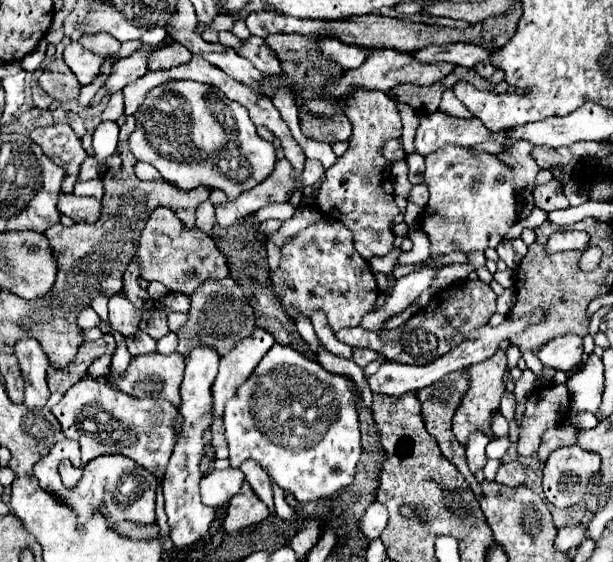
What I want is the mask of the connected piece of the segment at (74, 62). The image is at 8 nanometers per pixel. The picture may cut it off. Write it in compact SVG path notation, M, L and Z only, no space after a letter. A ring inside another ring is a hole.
M71 42L67 48L65 48L65 54L63 54L63 60L65 64L73 70L73 74L77 76L77 80L87 86L91 84L99 74L101 74L101 66L105 60L113 58L115 54L95 54L87 48L83 48L81 44L77 42Z

